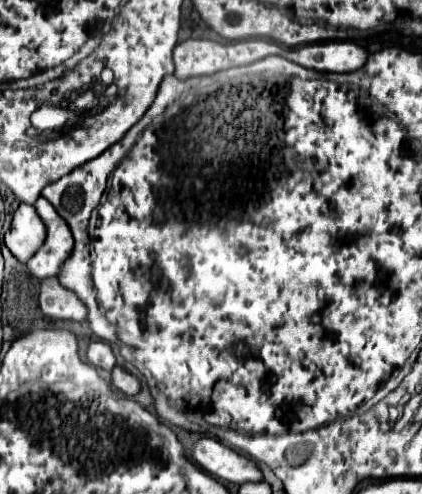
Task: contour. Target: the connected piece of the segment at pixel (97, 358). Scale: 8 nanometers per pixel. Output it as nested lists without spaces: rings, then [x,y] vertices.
[[[95,341],[87,349],[87,361],[95,367],[101,367],[105,371],[111,371],[115,367],[115,355],[111,347],[105,341]]]

